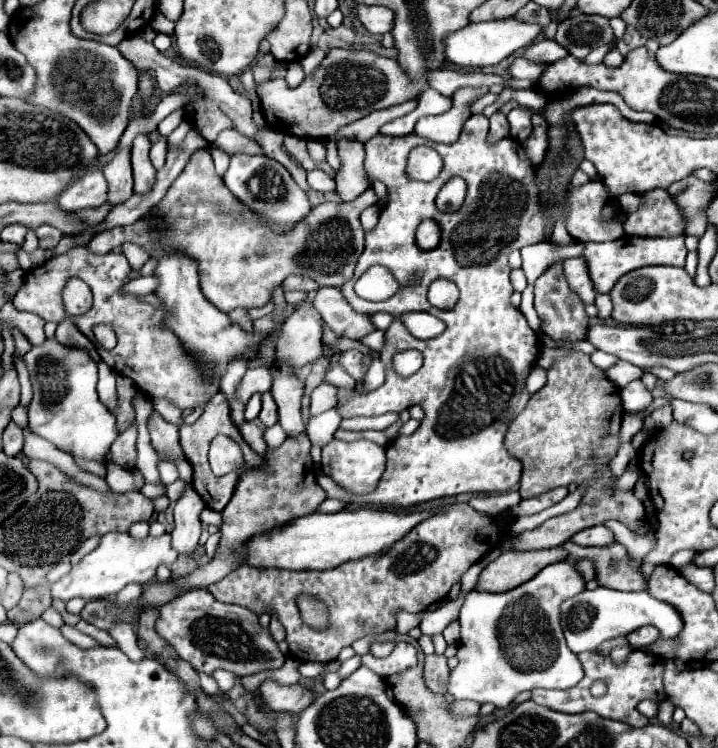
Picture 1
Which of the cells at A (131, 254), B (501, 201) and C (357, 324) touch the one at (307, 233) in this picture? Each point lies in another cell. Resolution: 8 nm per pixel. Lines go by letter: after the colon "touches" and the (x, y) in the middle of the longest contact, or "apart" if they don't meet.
A: touches (137, 246)
B: touches (356, 262)
C: touches (330, 286)

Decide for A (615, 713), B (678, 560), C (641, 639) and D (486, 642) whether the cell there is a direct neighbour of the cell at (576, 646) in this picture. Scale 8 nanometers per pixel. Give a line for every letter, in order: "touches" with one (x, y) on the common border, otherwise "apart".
A: touches (587, 651)
B: apart
C: touches (642, 626)
D: touches (560, 622)

